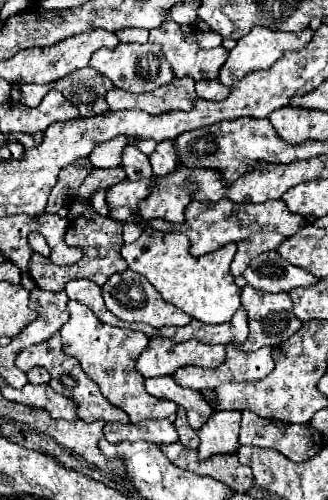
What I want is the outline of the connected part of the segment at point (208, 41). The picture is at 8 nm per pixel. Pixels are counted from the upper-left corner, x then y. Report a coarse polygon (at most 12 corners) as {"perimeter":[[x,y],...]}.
{"perimeter":[[198,29],[196,37],[199,46],[216,48],[222,42],[216,32],[202,32]]}

